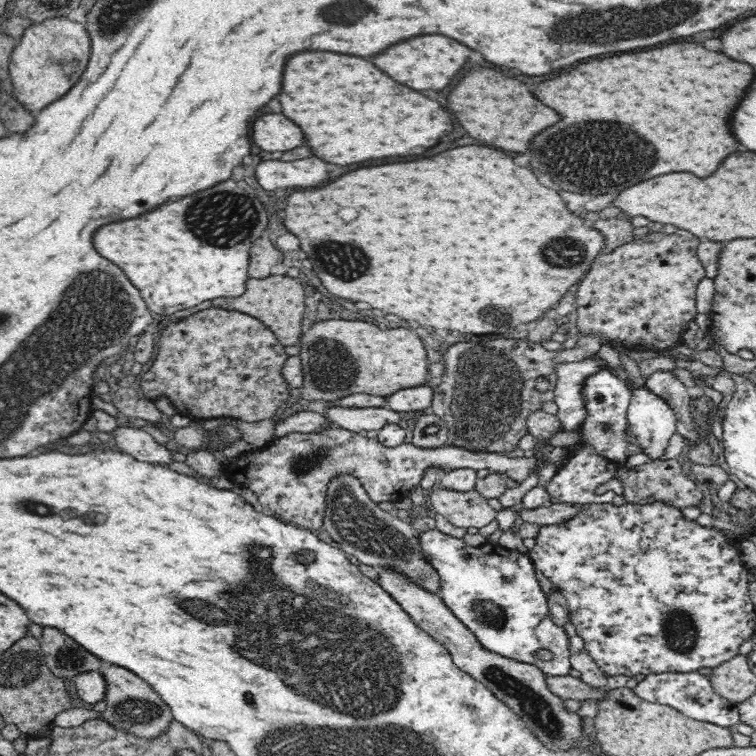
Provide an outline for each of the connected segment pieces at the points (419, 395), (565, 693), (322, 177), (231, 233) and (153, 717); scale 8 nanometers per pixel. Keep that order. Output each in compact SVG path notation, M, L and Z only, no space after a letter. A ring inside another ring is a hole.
M426 383L417 387L400 389L386 397L388 408L396 412L424 410L433 402L433 385Z
M550 676L546 677L546 685L548 689L556 696L562 699L570 700L602 700L607 697L609 690L600 690L591 688L585 684L581 679L574 678L574 676Z
M316 156L296 162L266 160L256 166L256 180L266 190L318 186L328 180L328 164Z
M230 179L178 202L170 200L134 220L102 226L94 236L94 248L124 270L148 300L150 311L170 316L206 300L244 294L250 244L267 234L266 226L262 202L246 196L246 190Z
M110 664L104 670L103 676L106 680L106 697L104 697L106 710L104 710L102 719L116 730L132 733L136 737L155 739L160 735L163 736L163 732L174 720L174 716L168 704L154 692L152 687L134 672L114 664Z

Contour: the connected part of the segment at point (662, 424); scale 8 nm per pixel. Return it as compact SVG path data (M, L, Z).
M646 385L630 387L630 389L631 397L626 420L628 421L628 427L630 427L630 438L636 443L631 444L631 446L640 446L646 455L656 460L666 451L672 434L678 431L676 413L666 403L664 397L654 394Z

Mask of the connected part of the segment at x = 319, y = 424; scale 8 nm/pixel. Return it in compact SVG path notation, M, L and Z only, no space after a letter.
M303 410L285 417L282 422L275 424L274 437L277 439L287 436L290 432L318 432L320 429L334 427L334 424L325 417L325 414Z

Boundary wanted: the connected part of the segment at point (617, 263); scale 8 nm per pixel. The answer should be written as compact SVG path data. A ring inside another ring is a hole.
M678 229L675 234L666 235L664 231L659 233L649 233L643 238L634 238L627 244L618 246L608 254L600 254L596 257L596 262L591 266L591 269L585 274L584 278L578 283L578 289L575 292L576 303L578 303L577 309L577 327L580 333L594 333L606 339L606 343L612 345L615 349L669 349L679 345L682 340L682 328L687 322L693 321L695 315L698 313L696 309L696 286L702 280L707 277L704 267L700 262L697 255L697 247L702 240L694 237L694 234L687 232L686 230Z

